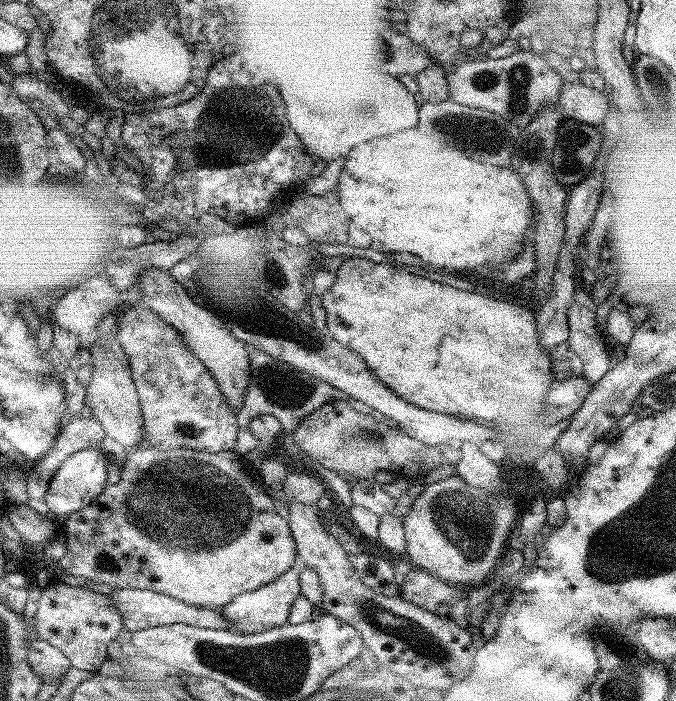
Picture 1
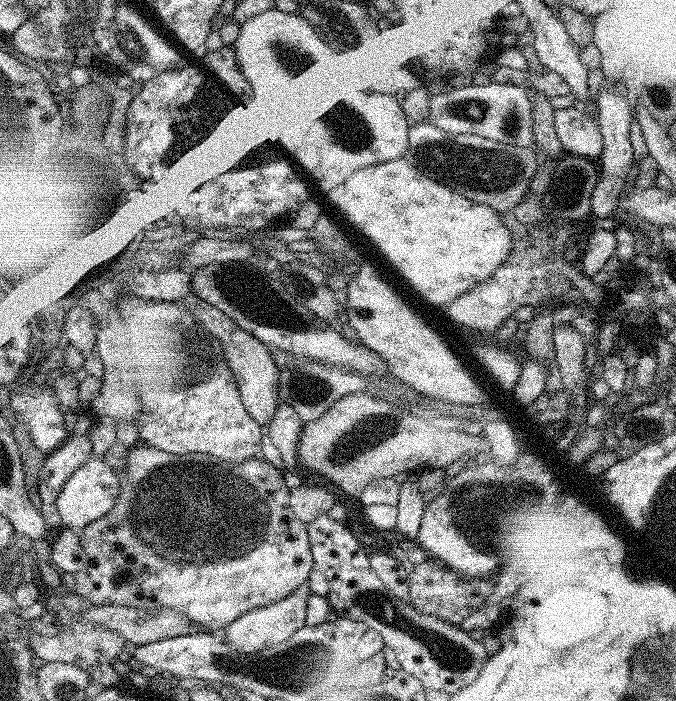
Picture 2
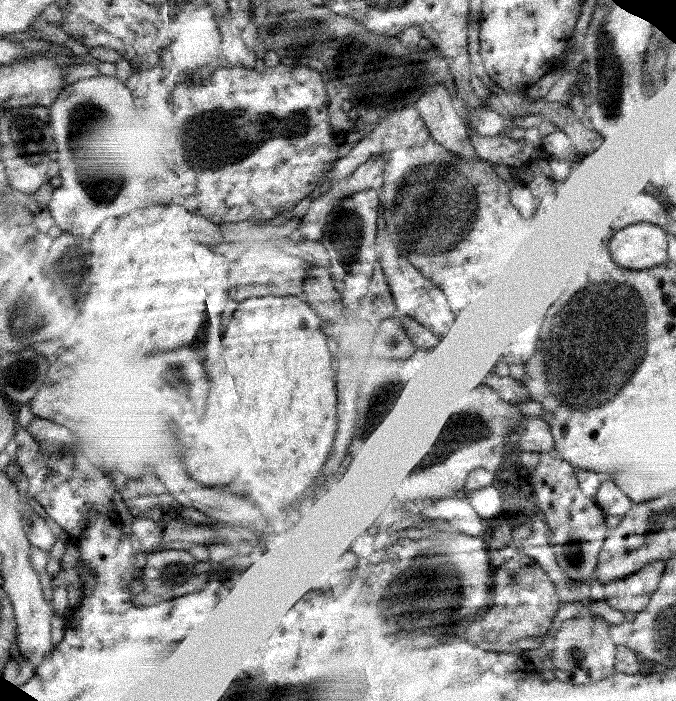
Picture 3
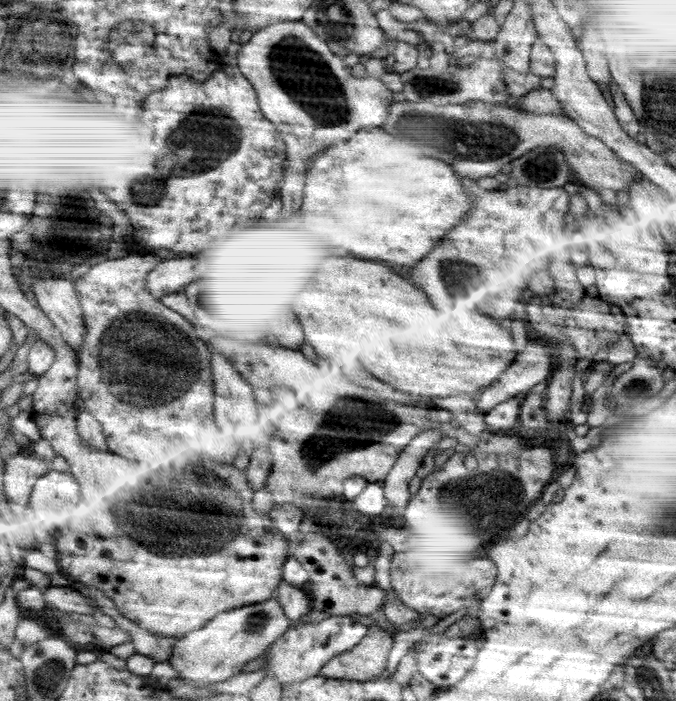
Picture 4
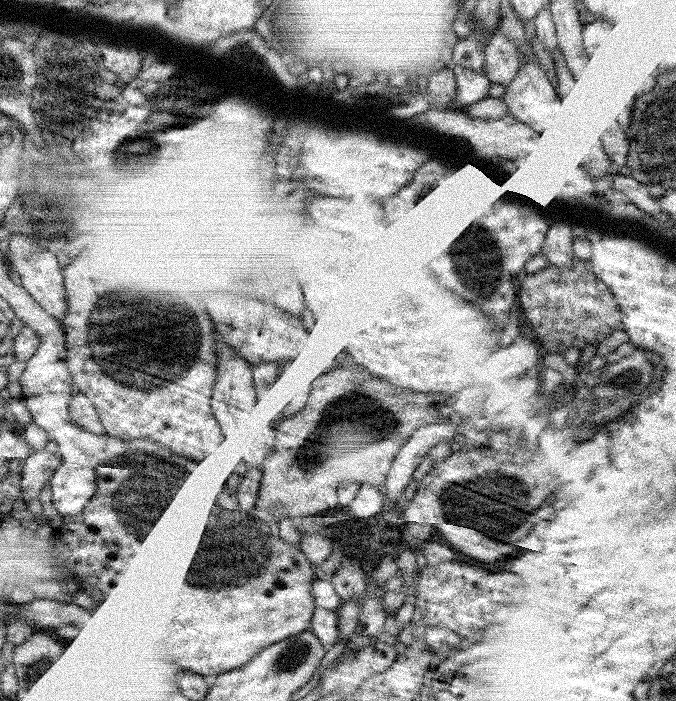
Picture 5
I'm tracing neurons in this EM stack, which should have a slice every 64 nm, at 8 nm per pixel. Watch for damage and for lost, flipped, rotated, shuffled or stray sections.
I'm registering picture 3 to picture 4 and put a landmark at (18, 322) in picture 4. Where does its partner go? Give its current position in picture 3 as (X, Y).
(476, 82)

